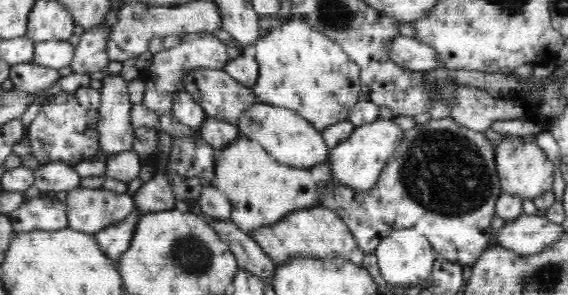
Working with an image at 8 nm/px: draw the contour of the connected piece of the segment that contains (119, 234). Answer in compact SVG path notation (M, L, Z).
M132 211L124 220L118 221L115 225L108 226L106 229L100 230L100 233L94 234L94 238L98 241L100 249L116 261L120 254L124 254L130 248L136 224L140 220L143 213L140 211Z

